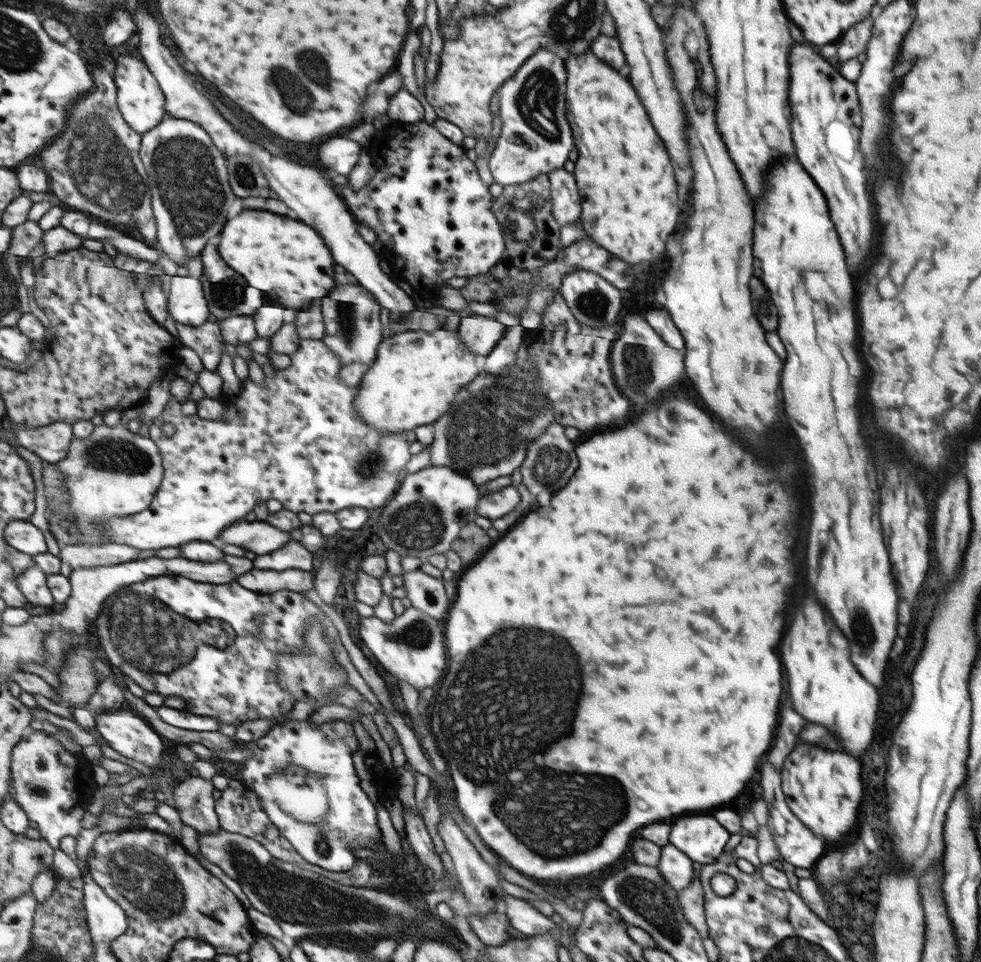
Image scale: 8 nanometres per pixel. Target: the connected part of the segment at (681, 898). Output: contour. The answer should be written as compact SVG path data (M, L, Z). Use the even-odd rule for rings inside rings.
M698 874L694 882L688 884L684 890L677 892L677 904L683 913L685 921L689 923L701 939L708 937L708 928L704 918L704 892Z

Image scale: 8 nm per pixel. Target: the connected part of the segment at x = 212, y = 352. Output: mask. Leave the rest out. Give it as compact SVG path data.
M211 318L203 327L187 326L175 321L174 327L184 346L197 352L204 368L209 372L217 371L221 356L225 354L221 343L227 343L222 335L219 321Z

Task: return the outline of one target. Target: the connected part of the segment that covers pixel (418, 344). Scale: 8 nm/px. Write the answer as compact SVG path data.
M443 327L438 328L437 330L432 330L427 332L426 330L413 330L405 331L403 333L394 333L392 336L389 336L384 339L380 344L378 350L378 358L369 367L369 370L364 374L362 383L358 387L359 392L357 393L355 402L356 408L358 409L359 416L367 423L370 424L373 428L376 428L379 432L384 432L384 434L402 434L401 432L407 432L407 430L415 430L419 426L432 424L437 420L442 414L445 414L451 406L453 406L453 396L458 392L458 388L461 388L463 385L466 385L468 382L471 382L475 376L479 375L480 372L475 367L475 354L469 352L462 344L462 340L459 340L458 332L449 332L445 331Z

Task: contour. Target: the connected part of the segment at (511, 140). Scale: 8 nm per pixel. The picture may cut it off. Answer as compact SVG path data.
M538 48L517 73L499 88L500 136L487 161L493 182L499 185L529 183L537 175L563 168L573 146L565 112L566 74L564 59Z

